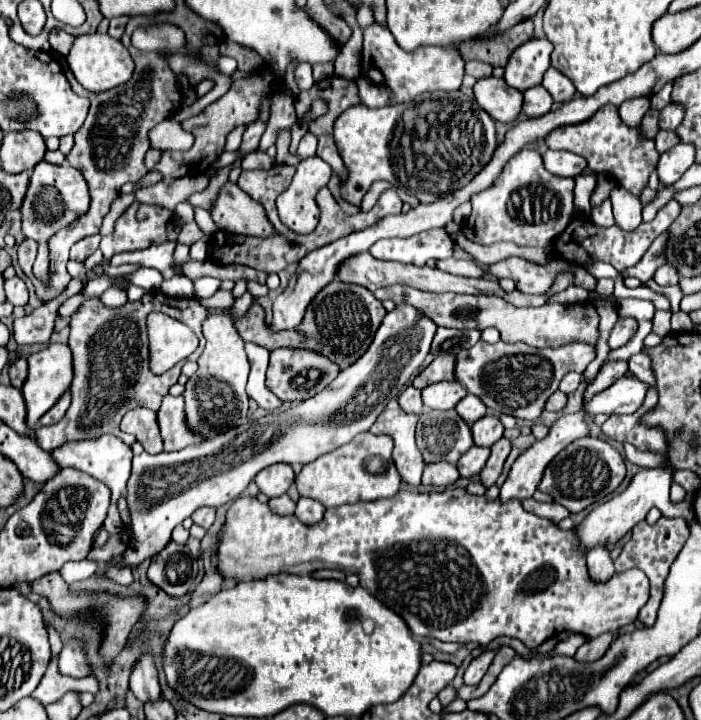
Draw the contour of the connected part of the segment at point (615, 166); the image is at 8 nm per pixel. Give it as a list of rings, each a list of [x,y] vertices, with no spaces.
[[[602,107],[602,111],[598,111],[586,123],[558,127],[550,135],[546,135],[544,143],[548,145],[548,149],[562,149],[582,155],[594,173],[610,173],[620,187],[634,191],[634,195],[640,195],[658,163],[654,141],[644,141],[638,129],[626,127],[618,115],[618,107]]]

